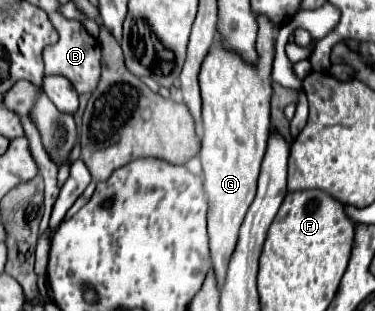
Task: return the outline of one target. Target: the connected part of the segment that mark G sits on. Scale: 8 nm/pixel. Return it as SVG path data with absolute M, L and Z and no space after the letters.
M258 17L258 41L256 49L260 55L258 65L248 65L230 51L224 51L216 41L200 69L200 91L202 91L202 149L200 161L204 171L204 191L210 203L208 235L212 267L216 271L218 285L224 283L224 271L228 259L236 247L240 225L244 215L256 197L256 183L260 163L266 153L268 129L270 129L270 69L274 49L274 27L268 19Z

